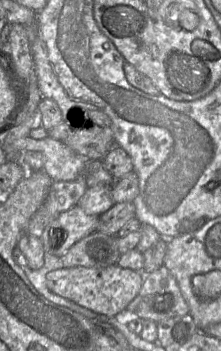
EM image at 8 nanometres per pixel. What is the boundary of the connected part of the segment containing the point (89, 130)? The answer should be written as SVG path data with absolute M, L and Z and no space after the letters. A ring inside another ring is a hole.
M96 125L74 128L63 142L88 160L102 160L115 145L111 128L101 128Z

